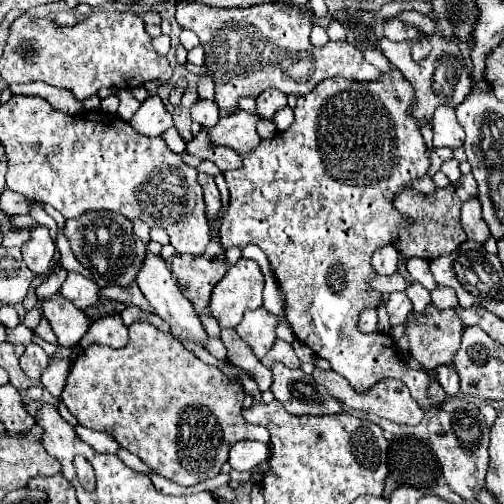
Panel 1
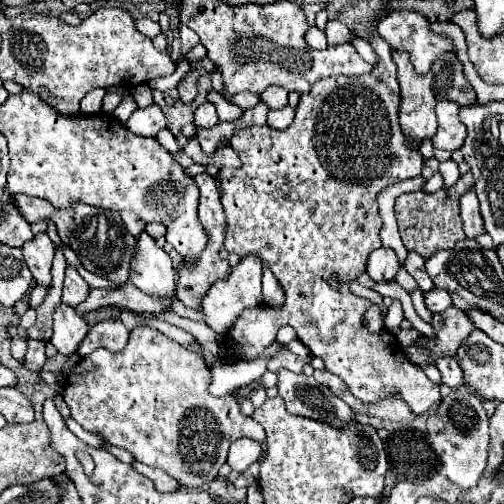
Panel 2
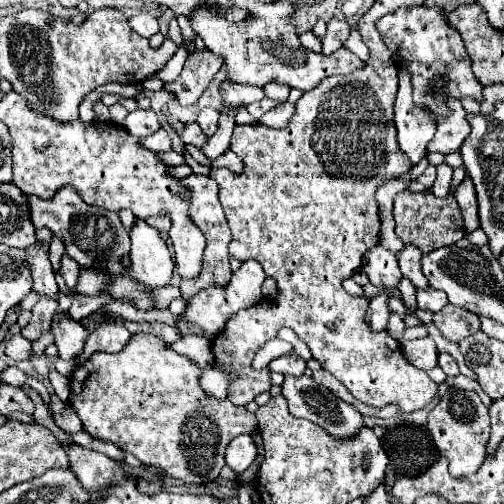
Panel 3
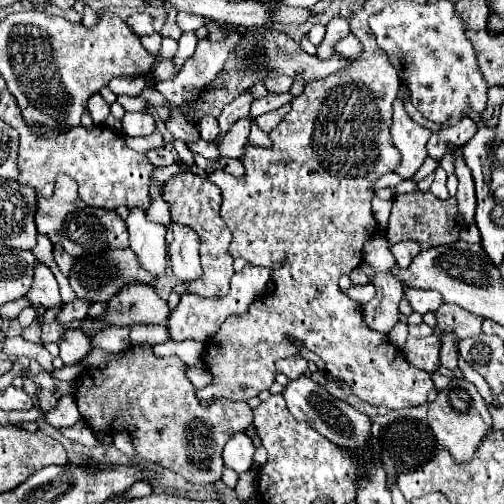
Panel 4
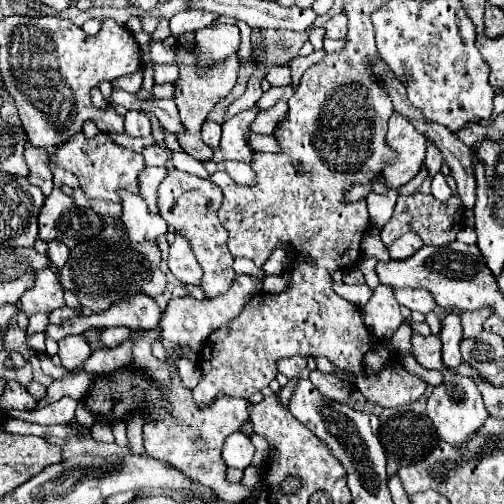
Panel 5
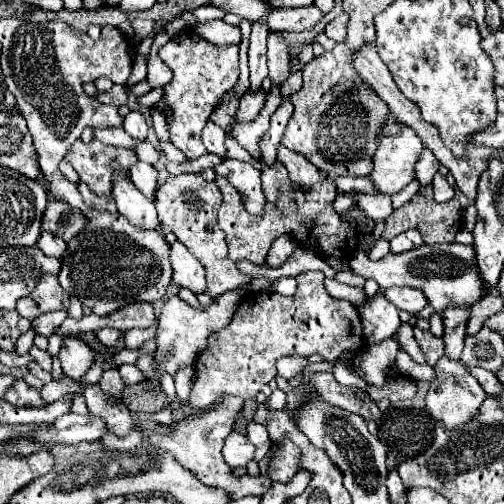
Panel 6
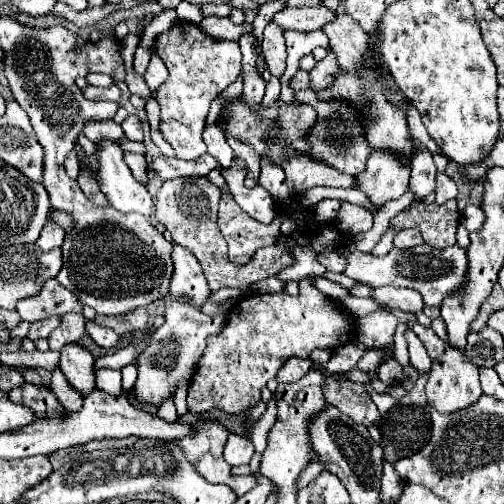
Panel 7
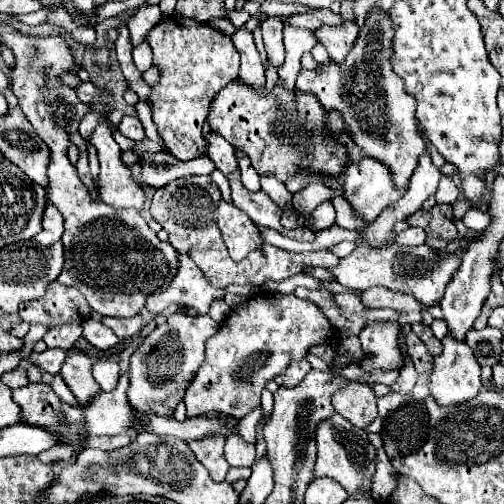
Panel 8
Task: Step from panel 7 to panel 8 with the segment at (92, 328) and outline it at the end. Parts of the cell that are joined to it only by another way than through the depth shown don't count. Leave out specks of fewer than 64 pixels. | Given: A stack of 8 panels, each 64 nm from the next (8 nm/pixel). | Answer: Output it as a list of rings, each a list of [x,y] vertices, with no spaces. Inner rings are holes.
[[[94,318],[84,320],[84,322],[82,322],[82,328],[84,328],[82,336],[84,336],[94,348],[98,348],[98,350],[102,350],[102,352],[106,352],[106,350],[110,350],[110,348],[114,348],[114,346],[118,344],[118,336],[116,336],[110,328],[106,328],[102,322],[94,320]]]

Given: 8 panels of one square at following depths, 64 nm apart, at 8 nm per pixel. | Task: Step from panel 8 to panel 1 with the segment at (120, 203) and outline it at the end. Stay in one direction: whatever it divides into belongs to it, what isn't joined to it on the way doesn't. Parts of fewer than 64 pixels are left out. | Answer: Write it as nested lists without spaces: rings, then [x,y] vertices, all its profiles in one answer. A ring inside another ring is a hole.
[[[146,248],[146,258],[144,258],[144,264],[138,268],[136,272],[136,284],[138,288],[142,290],[142,294],[146,296],[146,300],[154,306],[156,314],[160,318],[164,318],[170,326],[172,326],[172,332],[178,334],[180,338],[190,338],[190,340],[196,340],[196,342],[204,342],[206,340],[206,330],[202,328],[192,304],[182,296],[172,272],[170,272],[170,266],[168,262],[160,256],[160,254],[152,254],[148,248]]]

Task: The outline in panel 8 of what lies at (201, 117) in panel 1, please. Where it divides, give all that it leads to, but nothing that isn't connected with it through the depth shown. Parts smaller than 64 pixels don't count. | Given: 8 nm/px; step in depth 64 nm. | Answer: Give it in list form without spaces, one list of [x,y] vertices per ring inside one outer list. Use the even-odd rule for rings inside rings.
[[[210,134],[208,142],[210,142],[210,146],[208,146],[208,150],[206,150],[206,156],[216,164],[216,168],[218,168],[224,176],[228,176],[230,172],[238,170],[238,160],[236,160],[236,156],[234,156],[234,148],[232,148],[226,140],[222,140],[222,136]]]

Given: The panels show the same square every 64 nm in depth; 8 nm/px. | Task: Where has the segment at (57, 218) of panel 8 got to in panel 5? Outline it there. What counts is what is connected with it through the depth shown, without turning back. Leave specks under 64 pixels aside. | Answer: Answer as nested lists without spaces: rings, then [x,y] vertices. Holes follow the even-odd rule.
[[[50,240],[48,242],[48,258],[58,266],[58,268],[62,268],[64,264],[66,264],[66,260],[68,260],[68,248],[64,246],[64,242],[60,242],[60,240]]]

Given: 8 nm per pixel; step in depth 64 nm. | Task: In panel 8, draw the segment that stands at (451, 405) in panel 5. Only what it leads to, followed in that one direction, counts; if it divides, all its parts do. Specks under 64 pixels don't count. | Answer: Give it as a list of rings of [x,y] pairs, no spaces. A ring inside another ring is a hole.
[[[452,334],[444,336],[442,348],[444,348],[442,354],[434,358],[434,370],[430,374],[430,394],[436,398],[440,406],[450,406],[474,398],[480,392],[482,384],[480,384],[480,364],[476,362],[472,348],[464,340],[456,340]]]

